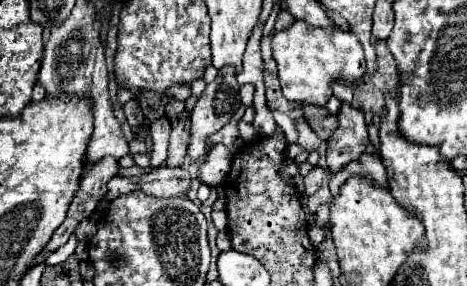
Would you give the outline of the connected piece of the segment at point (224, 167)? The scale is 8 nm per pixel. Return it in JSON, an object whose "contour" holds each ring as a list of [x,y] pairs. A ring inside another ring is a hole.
{"contour":[[[214,145],[200,163],[198,179],[206,185],[222,185],[232,167],[232,153],[224,145]]]}

